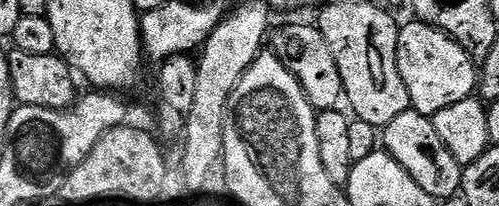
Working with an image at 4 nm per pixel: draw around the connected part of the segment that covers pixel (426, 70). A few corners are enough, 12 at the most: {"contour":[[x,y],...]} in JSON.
{"contour":[[427,24],[399,27],[411,109],[432,118],[475,95],[476,62]]}

